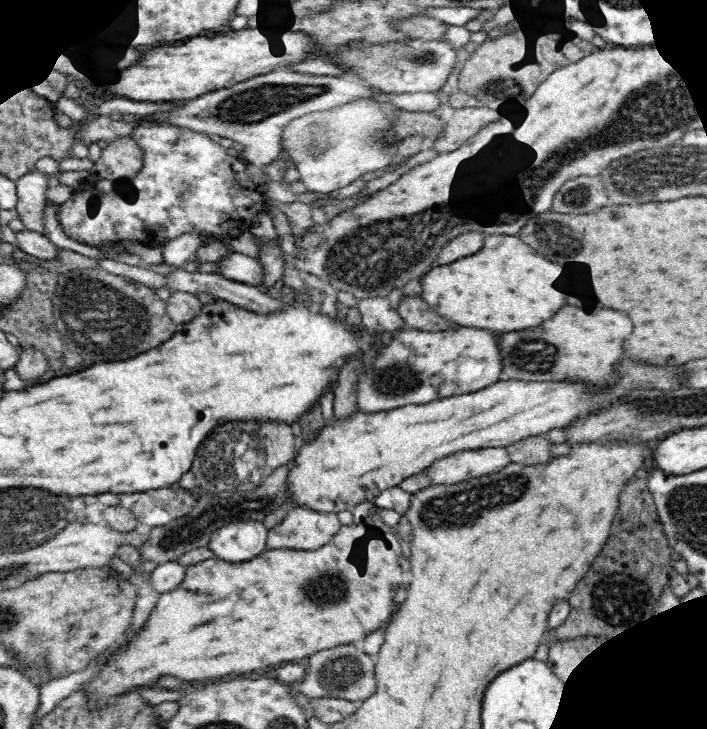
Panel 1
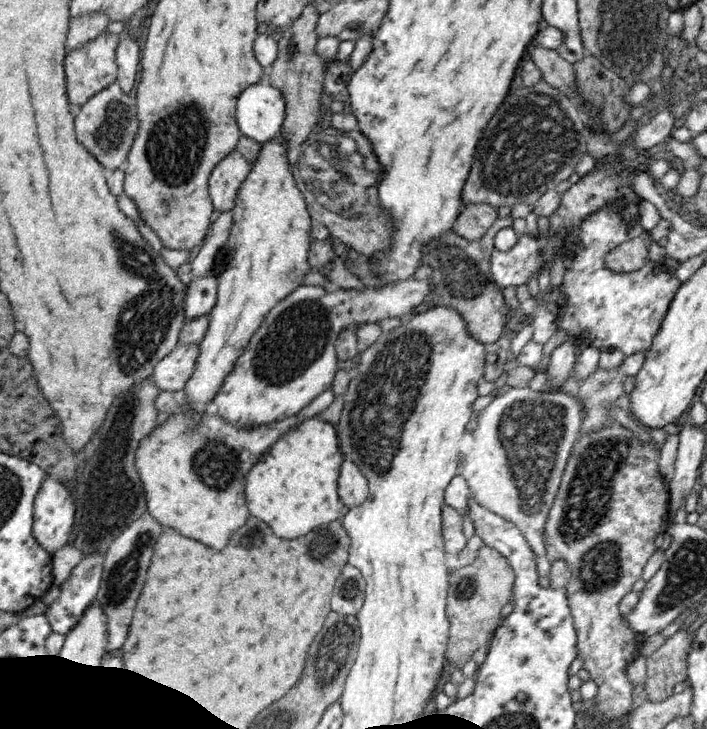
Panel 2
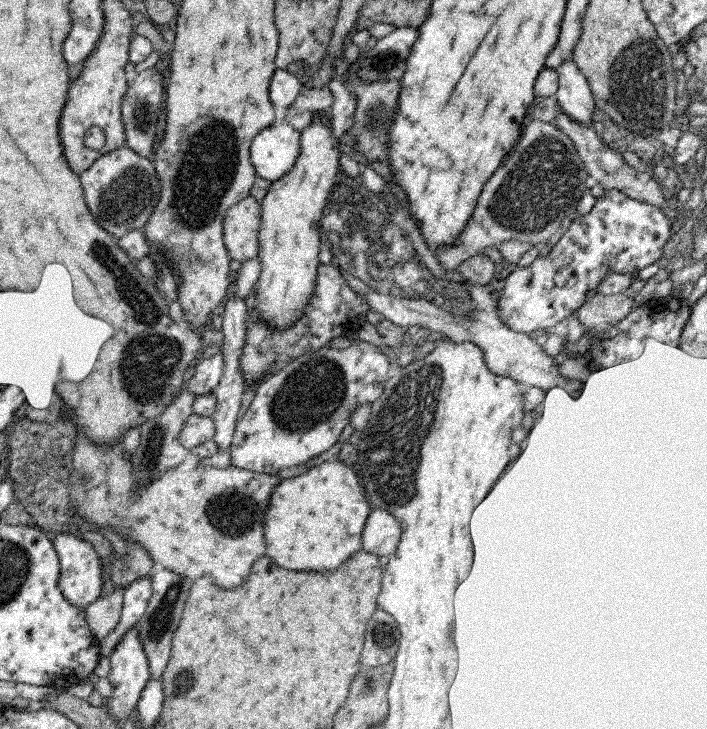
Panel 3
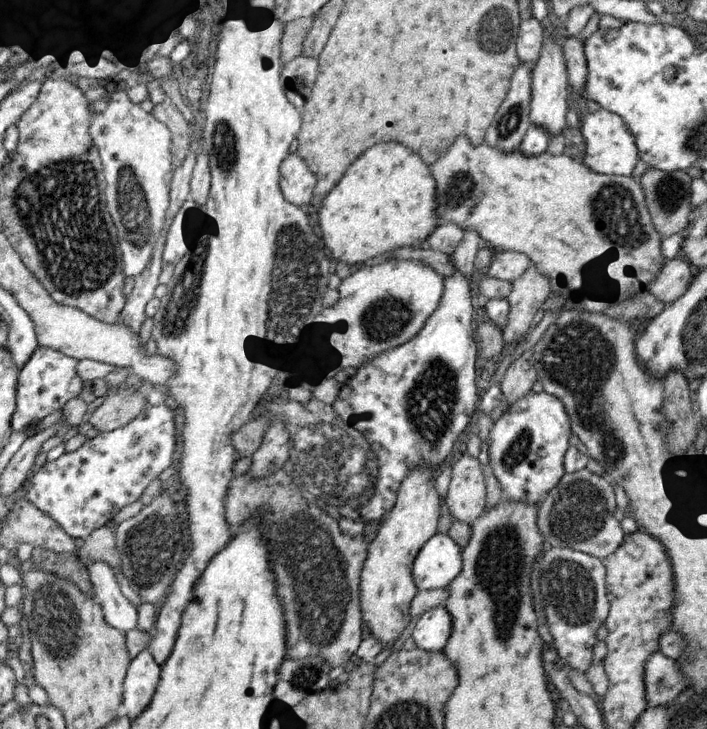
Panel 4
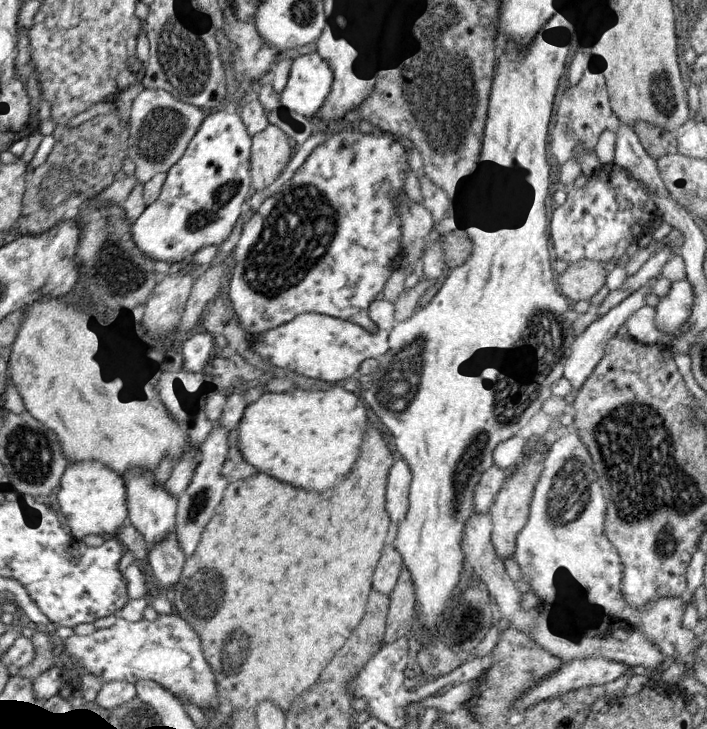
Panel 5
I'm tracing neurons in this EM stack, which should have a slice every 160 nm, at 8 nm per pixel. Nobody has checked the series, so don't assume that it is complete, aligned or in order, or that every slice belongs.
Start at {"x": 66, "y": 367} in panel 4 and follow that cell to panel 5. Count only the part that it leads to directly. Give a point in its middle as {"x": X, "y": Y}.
{"x": 673, "y": 309}

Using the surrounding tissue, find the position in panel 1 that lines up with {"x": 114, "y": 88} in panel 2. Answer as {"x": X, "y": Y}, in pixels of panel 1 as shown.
{"x": 314, "y": 677}

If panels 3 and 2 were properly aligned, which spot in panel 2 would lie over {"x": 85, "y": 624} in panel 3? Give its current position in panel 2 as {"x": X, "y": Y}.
{"x": 59, "y": 554}

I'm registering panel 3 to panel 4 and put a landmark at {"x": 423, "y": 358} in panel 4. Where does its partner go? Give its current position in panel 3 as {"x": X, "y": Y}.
{"x": 281, "y": 354}

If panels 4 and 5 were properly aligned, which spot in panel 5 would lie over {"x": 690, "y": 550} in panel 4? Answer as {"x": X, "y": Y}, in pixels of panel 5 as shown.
{"x": 63, "y": 97}

